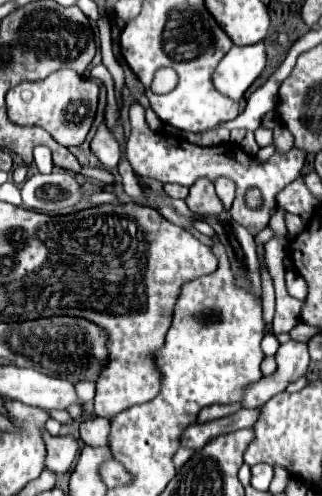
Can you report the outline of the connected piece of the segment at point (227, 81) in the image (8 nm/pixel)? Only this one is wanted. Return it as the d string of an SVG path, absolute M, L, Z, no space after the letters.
M264 43L232 47L214 71L214 87L230 99L240 99L266 67Z

